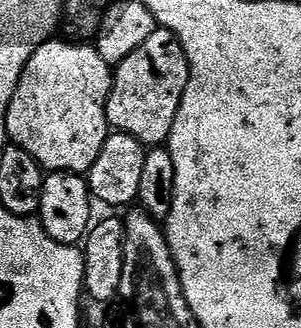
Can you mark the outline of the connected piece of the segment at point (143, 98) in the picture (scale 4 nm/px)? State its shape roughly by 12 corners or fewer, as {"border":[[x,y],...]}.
{"border":[[156,29],[114,68],[107,122],[167,142],[189,85],[181,41]]}

